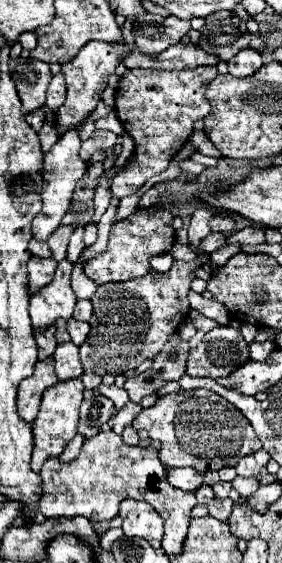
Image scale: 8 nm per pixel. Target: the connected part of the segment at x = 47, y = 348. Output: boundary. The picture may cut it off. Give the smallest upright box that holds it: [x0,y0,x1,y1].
[35,326,57,360]

